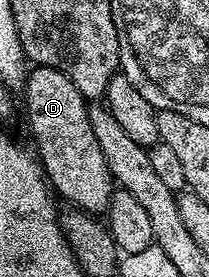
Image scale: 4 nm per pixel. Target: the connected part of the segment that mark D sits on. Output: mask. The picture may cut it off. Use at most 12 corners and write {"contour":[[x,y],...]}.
{"contour":[[28,71],[25,118],[50,187],[89,215],[115,183],[87,99],[63,72]]}

